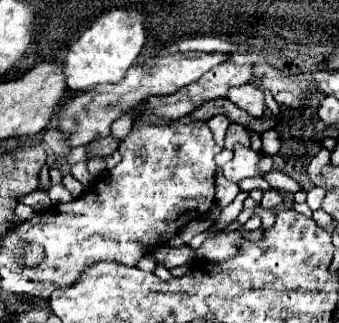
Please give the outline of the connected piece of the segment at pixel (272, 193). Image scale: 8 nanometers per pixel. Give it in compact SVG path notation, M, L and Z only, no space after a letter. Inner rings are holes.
M269 188L267 192L263 192L263 200L261 200L261 208L275 208L277 204L281 204L285 198L279 190Z

